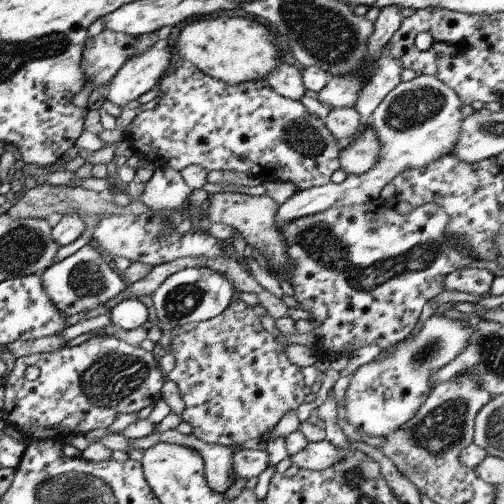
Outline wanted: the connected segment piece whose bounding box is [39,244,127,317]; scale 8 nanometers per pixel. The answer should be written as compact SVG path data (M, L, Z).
M83 245L63 260L48 266L39 277L51 304L65 317L86 312L116 297L127 287L125 279L115 273L101 257L100 250Z

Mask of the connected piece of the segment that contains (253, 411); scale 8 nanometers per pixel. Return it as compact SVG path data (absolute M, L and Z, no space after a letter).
M237 300L222 313L209 320L180 325L177 334L169 333L171 354L175 358L175 368L165 380L173 381L184 402L180 414L183 422L191 425L195 438L207 444L231 446L232 452L241 449L238 444L249 438L260 438L271 430L277 421L289 411L295 411L303 403L305 386L300 369L289 363L284 348L267 333L251 306Z

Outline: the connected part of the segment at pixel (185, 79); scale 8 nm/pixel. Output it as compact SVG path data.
M182 64L167 76L164 76L158 82L159 101L153 110L143 110L136 114L125 131L125 140L133 154L137 155L140 160L152 163L154 166L168 166L174 171L180 171L189 165L202 166L207 172L218 170L234 170L235 172L244 172L249 176L260 177L263 181L281 181L294 184L300 189L308 189L309 187L320 187L329 183L329 176L338 169L338 152L342 147L342 143L335 140L334 136L325 128L323 120L317 115L309 113L299 101L294 101L279 96L267 83L265 79L258 81L242 82L234 85L227 85L223 81L211 78L209 75L198 71L191 64Z

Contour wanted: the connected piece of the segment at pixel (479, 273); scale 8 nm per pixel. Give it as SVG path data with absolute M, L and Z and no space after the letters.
M463 267L450 272L442 280L443 290L467 292L467 294L485 294L489 290L494 276L484 268Z

